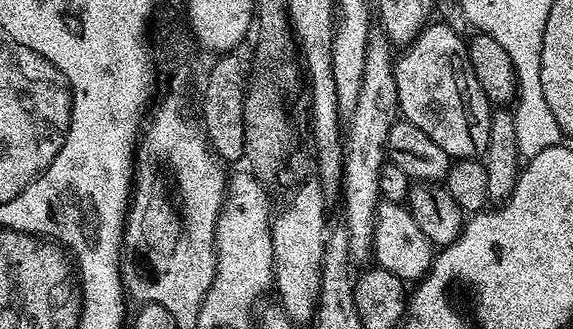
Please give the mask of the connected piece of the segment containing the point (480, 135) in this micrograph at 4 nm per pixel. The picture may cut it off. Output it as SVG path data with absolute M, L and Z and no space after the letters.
M428 24L400 52L403 54L398 54L395 82L399 113L409 123L421 127L451 158L482 158L489 143L493 106L477 83L464 38L459 38L447 25L435 24Z

